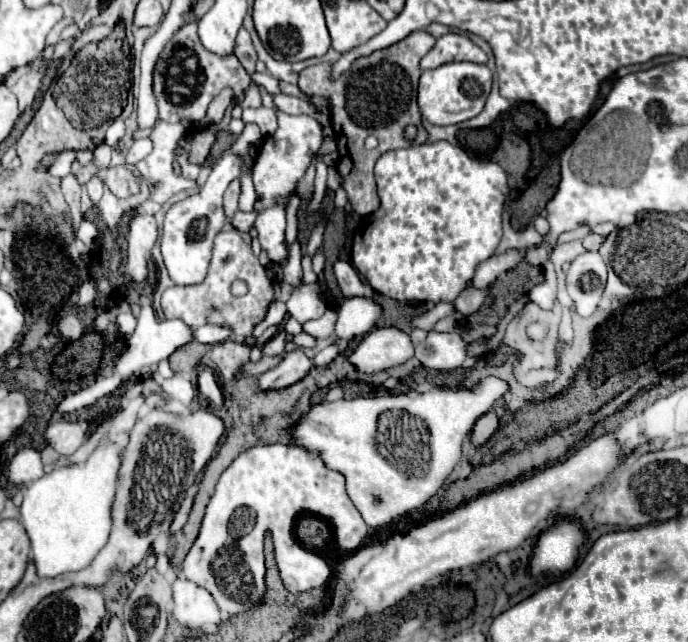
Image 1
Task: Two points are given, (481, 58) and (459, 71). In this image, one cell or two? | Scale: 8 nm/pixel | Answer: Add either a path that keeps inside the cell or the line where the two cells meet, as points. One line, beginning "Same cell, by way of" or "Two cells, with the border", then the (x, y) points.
Two cells, with the border (423, 71), (427, 69), (438, 68), (438, 66), (442, 66), (442, 64), (449, 64), (450, 62), (466, 61), (475, 62), (476, 64), (484, 64)

